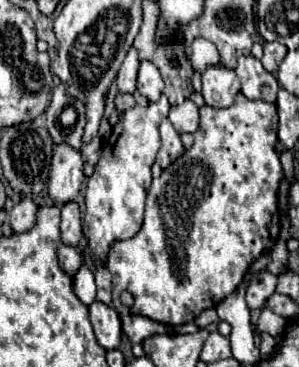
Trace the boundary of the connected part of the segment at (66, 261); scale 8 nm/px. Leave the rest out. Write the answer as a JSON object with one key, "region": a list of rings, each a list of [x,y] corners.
{"region":[[[62,245],[62,247],[58,249],[58,263],[60,263],[60,269],[62,269],[66,275],[74,277],[74,275],[78,273],[80,265],[82,265],[82,257],[80,257],[80,253],[78,253],[74,247]]]}

